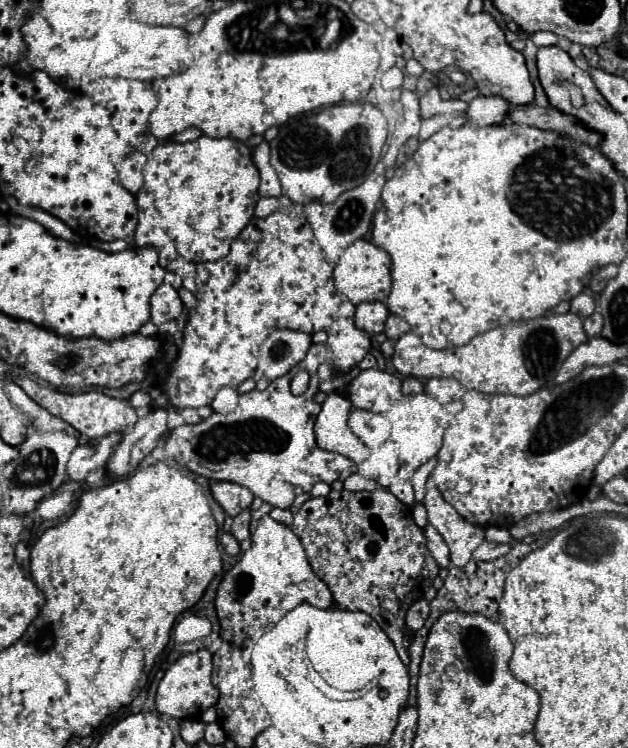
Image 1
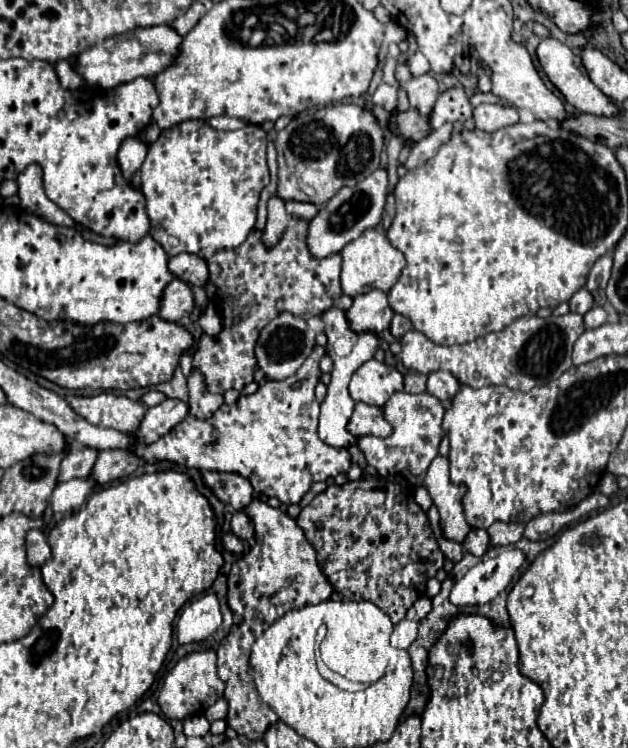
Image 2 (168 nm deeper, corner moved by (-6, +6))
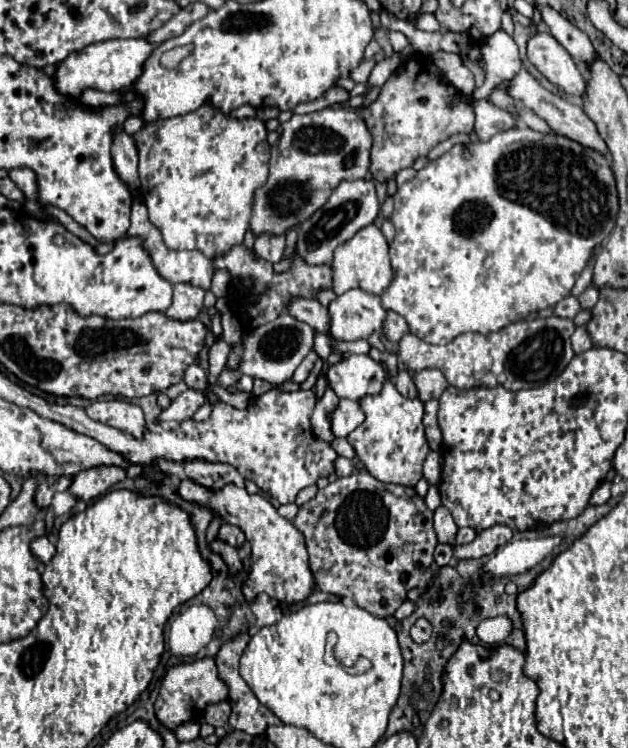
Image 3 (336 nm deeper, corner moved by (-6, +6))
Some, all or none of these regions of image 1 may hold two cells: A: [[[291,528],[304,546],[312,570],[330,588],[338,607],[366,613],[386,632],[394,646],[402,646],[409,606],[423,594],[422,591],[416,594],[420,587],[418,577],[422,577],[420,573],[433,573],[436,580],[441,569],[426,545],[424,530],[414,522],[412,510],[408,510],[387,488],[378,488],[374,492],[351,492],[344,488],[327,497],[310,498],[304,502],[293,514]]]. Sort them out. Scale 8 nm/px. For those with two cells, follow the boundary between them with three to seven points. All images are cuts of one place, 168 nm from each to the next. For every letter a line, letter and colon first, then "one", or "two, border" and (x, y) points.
A: one

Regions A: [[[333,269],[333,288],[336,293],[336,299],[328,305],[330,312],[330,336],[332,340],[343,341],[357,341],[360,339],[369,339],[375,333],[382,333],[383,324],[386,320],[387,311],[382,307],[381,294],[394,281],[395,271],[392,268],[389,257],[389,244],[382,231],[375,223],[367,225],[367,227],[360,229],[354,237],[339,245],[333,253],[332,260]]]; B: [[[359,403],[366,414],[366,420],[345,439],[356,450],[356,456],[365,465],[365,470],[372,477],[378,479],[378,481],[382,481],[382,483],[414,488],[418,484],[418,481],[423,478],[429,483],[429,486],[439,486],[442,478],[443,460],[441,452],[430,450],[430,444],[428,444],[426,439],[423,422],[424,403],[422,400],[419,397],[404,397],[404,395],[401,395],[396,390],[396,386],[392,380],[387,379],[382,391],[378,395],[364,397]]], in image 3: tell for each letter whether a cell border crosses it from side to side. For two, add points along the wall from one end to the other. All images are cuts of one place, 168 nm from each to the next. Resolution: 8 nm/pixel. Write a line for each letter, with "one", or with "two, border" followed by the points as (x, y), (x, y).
A: two, border (337, 296), (355, 287), (380, 296)
B: two, border (431, 451), (422, 461), (423, 477)

